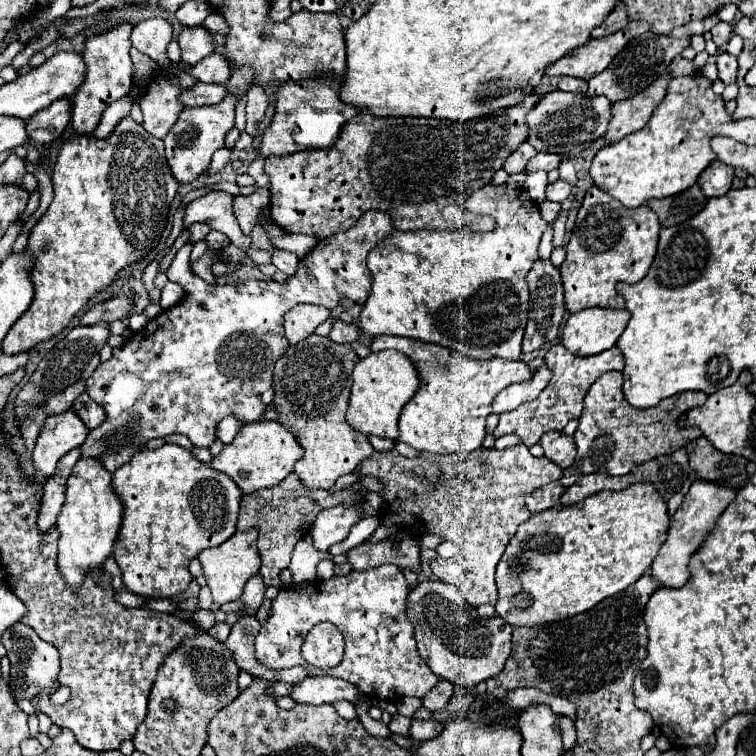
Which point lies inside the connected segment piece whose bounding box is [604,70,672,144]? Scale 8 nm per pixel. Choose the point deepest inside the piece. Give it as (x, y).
(631, 114)

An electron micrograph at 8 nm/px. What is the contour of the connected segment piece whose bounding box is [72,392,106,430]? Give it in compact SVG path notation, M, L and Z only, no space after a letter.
M86 392L80 394L74 402L74 412L82 418L82 422L92 430L92 428L98 428L104 420L106 420L106 412L104 408L100 408L100 404L96 404Z

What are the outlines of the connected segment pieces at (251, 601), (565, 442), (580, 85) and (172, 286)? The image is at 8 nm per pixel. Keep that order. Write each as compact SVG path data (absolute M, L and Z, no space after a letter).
M256 574L252 580L248 580L248 584L244 586L244 592L240 596L240 602L244 604L242 610L238 610L238 618L240 616L254 616L256 610L260 608L262 600L264 600L264 584L260 574Z
M548 432L540 440L546 458L554 464L558 464L562 470L570 468L576 456L576 444L572 436L566 436L564 432Z
M560 78L558 82L558 90L562 92L580 92L580 94L586 94L588 92L588 82L584 82L582 78Z
M169 280L162 289L160 305L163 309L168 309L180 302L183 296L182 287Z

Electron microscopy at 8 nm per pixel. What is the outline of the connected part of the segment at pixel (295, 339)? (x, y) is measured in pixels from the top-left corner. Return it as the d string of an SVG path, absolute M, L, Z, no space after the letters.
M298 304L284 318L284 330L290 344L298 344L316 332L316 328L330 316L330 310L314 304Z

